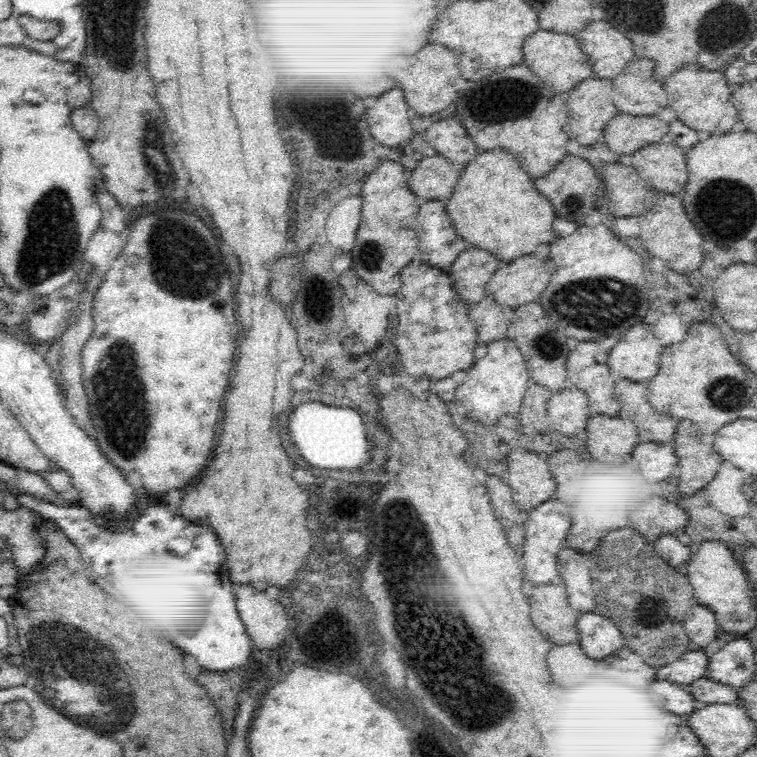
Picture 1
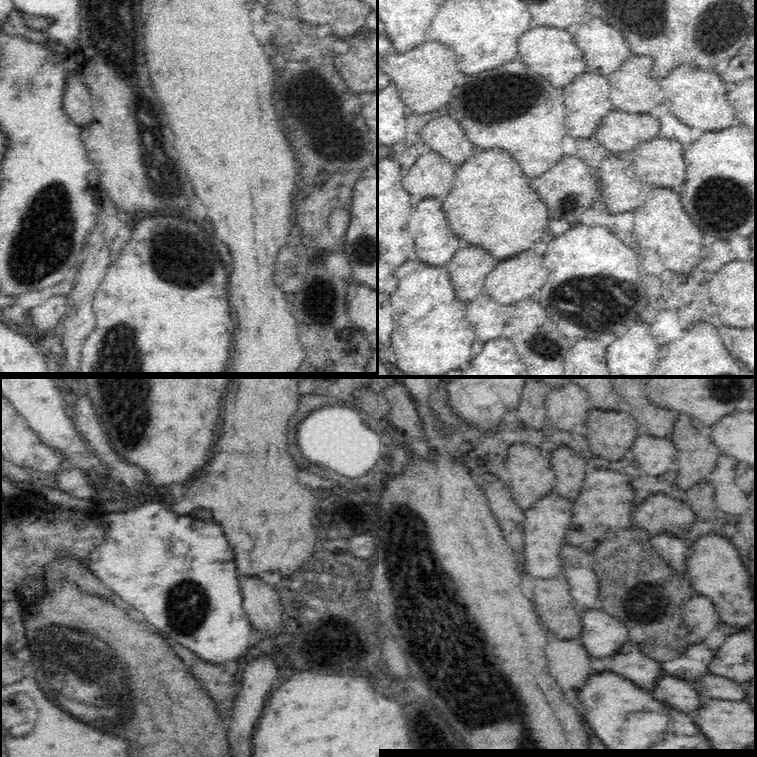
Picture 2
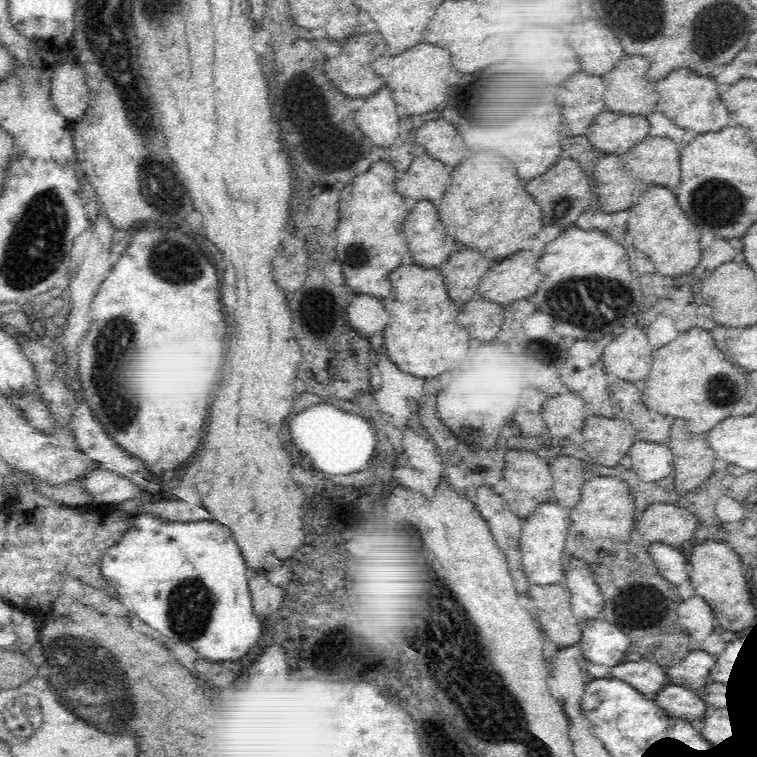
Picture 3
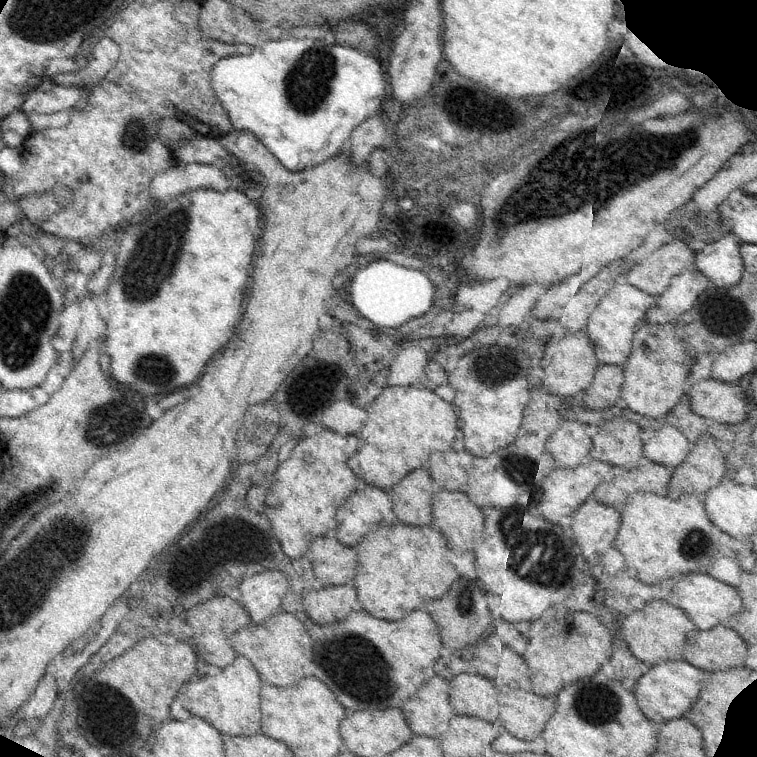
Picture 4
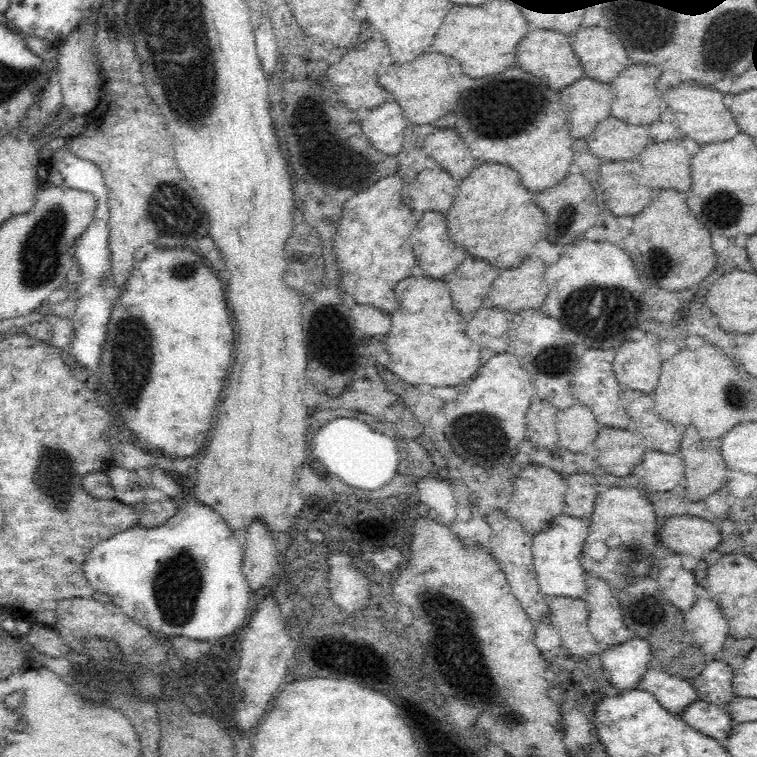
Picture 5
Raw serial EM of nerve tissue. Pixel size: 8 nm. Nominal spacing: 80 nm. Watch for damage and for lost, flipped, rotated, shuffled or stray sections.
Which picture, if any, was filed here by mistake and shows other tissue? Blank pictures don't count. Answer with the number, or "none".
none

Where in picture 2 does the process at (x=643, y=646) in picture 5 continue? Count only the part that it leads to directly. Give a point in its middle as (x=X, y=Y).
(x=604, y=636)

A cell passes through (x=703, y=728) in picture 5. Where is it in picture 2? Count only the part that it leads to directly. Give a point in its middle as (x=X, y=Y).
(x=680, y=694)

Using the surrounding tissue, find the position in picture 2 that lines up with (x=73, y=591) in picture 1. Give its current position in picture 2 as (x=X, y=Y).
(x=75, y=590)

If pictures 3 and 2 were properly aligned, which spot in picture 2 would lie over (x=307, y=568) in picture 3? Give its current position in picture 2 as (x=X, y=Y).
(x=317, y=572)

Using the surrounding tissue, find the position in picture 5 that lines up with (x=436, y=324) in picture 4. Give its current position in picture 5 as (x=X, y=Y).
(x=407, y=445)

